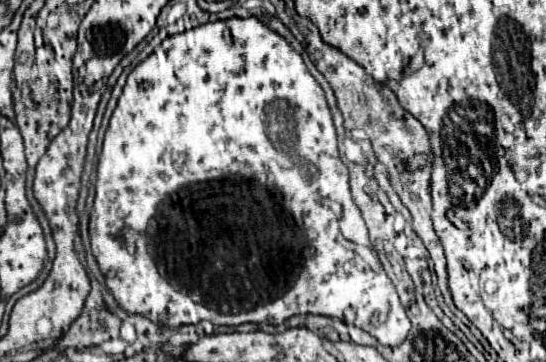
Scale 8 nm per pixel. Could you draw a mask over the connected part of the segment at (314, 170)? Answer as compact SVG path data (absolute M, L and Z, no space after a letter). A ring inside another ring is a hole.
M256 16L208 22L182 34L174 34L166 38L144 62L140 62L128 74L124 92L118 98L118 106L112 112L110 124L106 128L104 146L98 160L98 174L100 180L96 180L94 198L96 224L90 236L92 254L98 260L100 272L106 276L108 290L116 298L118 306L128 314L142 314L154 324L178 328L184 324L198 324L200 320L210 320L214 326L238 326L244 322L282 324L296 314L322 314L344 320L346 312L352 310L354 326L372 334L380 344L398 346L406 340L410 332L410 320L398 300L392 280L384 272L378 254L370 244L366 224L350 196L348 168L338 154L336 128L324 90L308 72L302 56ZM296 124L304 124L302 146L298 146L298 134L294 134L298 130ZM294 156L302 158L302 166L294 164ZM234 174L242 178L254 178L262 182L262 186L276 188L282 194L284 206L292 208L296 214L302 214L304 226L314 230L316 238L310 242L310 248L304 250L302 272L288 292L252 310L236 312L236 308L232 308L232 312L222 314L212 312L206 306L194 302L190 296L174 290L170 282L158 274L156 264L152 262L146 248L126 248L124 234L144 232L150 218L156 214L158 204L172 192L194 182L224 180Z

